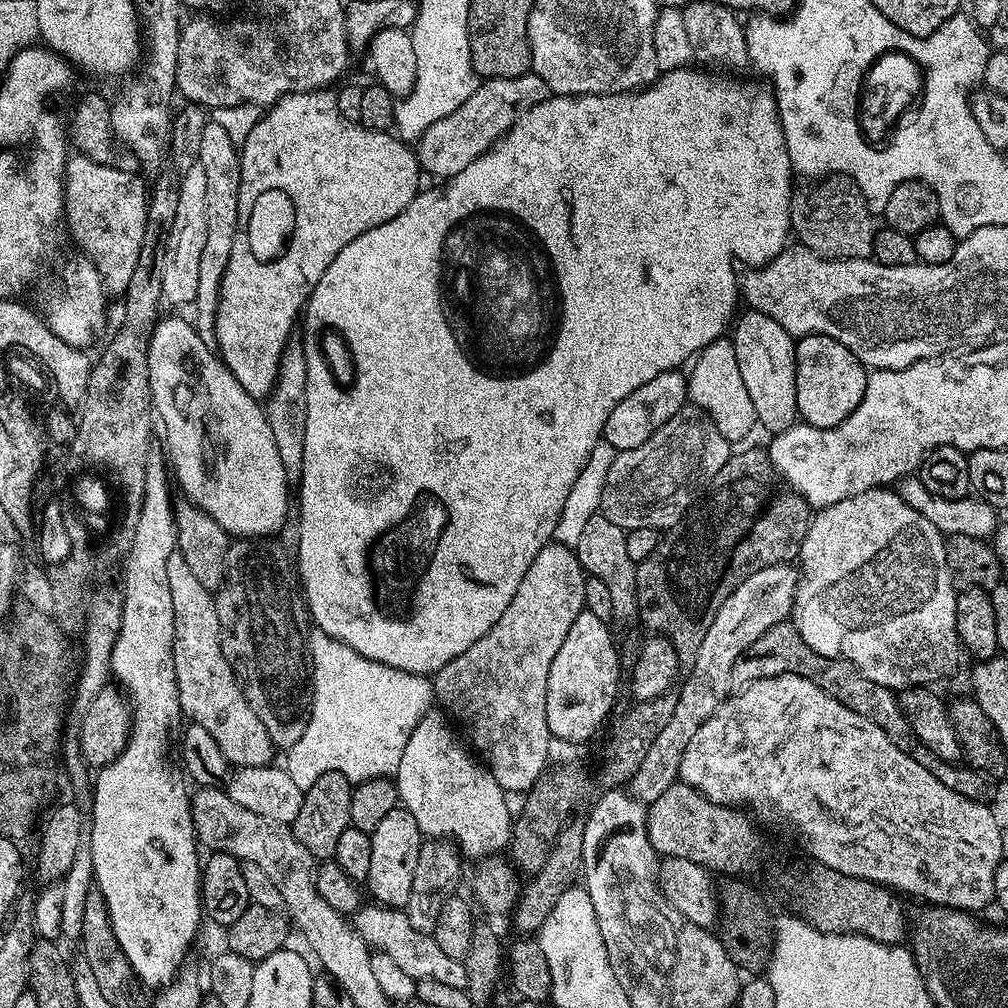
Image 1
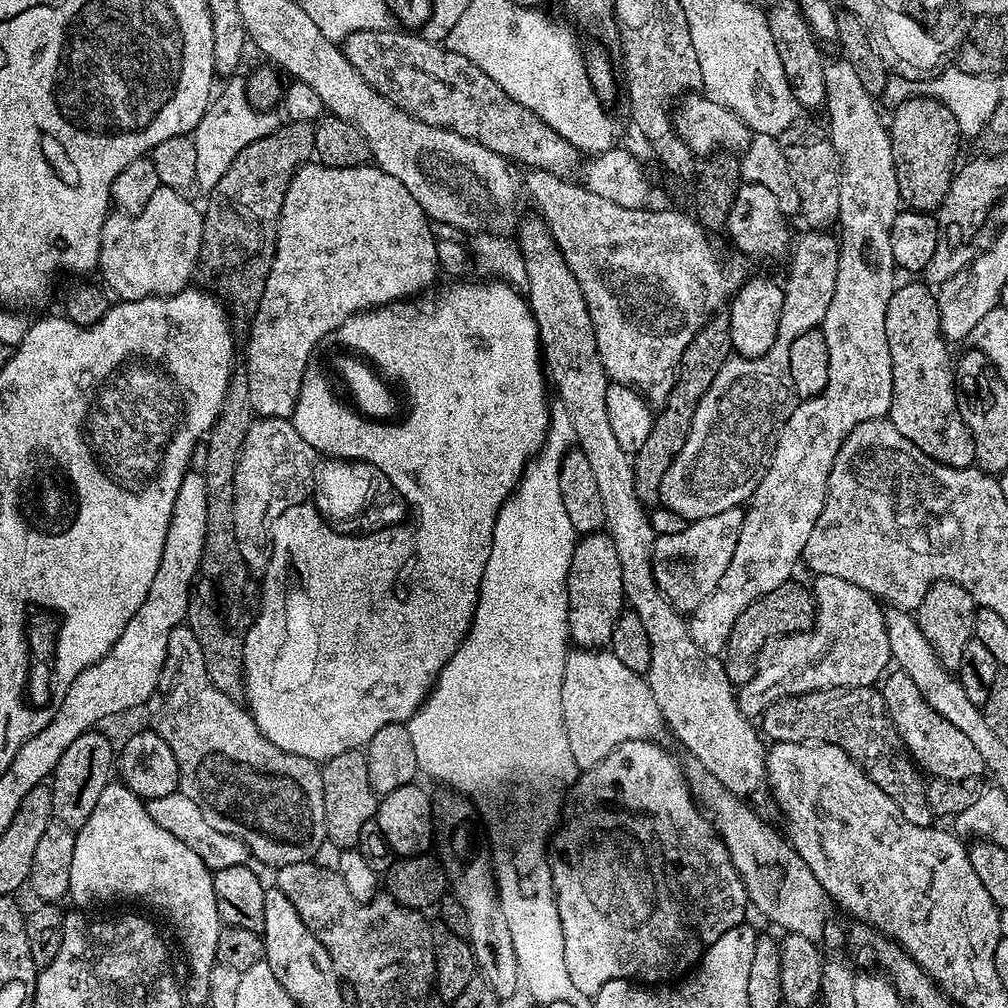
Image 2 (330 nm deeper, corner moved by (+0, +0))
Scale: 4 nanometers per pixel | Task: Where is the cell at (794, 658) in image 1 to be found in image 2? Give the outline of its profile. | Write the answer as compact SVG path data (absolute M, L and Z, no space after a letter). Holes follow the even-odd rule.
M875 687L825 690L777 700L764 711L762 723L763 735L772 742L802 744L821 740L846 750L864 773L883 792L890 794L890 798L894 798L906 822L914 822L914 826L923 828L933 827L934 817L928 808L925 777L896 733L880 690Z

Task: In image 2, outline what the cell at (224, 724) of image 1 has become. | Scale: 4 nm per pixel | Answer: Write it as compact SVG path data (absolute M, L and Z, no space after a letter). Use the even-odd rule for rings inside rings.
M187 623L178 624L170 631L166 645L165 662L158 674L156 689L147 700L146 710L152 715L151 731L156 732L163 738L166 746L170 746L170 750L174 750L174 758L178 758L178 766L180 767L180 787L178 791L197 804L202 818L209 823L210 827L221 831L222 834L240 839L248 848L253 861L255 859L261 860L262 863L269 864L269 869L272 870L282 866L290 866L294 862L311 861L315 857L312 855L319 850L320 843L323 845L326 840L321 765L315 760L307 760L298 754L290 754L286 750L274 746L274 742L270 742L270 738L266 738L262 734L262 730L258 730L258 726L252 720L252 713L248 711L247 707L241 706L226 694L222 694L222 690L218 690L218 686L214 686L210 682L210 674L206 674L206 662L202 658L202 646L198 646L198 638L194 638L194 630L190 630Z

